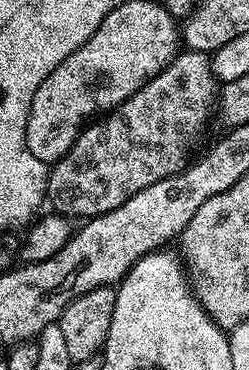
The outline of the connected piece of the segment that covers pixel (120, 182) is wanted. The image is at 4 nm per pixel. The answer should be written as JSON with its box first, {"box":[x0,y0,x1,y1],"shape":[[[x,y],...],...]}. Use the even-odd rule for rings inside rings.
{"box":[46,49,220,220],"shape":[[[189,49],[179,50],[174,56],[173,61],[167,65],[156,77],[148,80],[136,93],[132,93],[132,97],[128,97],[126,103],[122,103],[119,107],[114,108],[101,120],[99,127],[95,125],[87,125],[83,127],[82,132],[76,137],[76,141],[72,145],[72,149],[68,149],[68,153],[64,153],[62,159],[58,159],[49,168],[46,177],[46,197],[51,207],[57,214],[63,217],[71,217],[70,215],[82,215],[83,220],[93,219],[96,215],[103,215],[112,209],[116,209],[120,205],[124,205],[124,201],[128,201],[128,197],[132,197],[136,193],[140,193],[140,189],[148,189],[148,185],[156,185],[156,181],[164,181],[164,177],[172,177],[176,173],[180,173],[191,162],[192,154],[190,150],[197,145],[202,139],[202,134],[206,131],[206,122],[210,119],[210,114],[215,114],[216,100],[220,95],[220,84],[214,78],[214,69],[212,59],[205,51],[191,51]]]}

